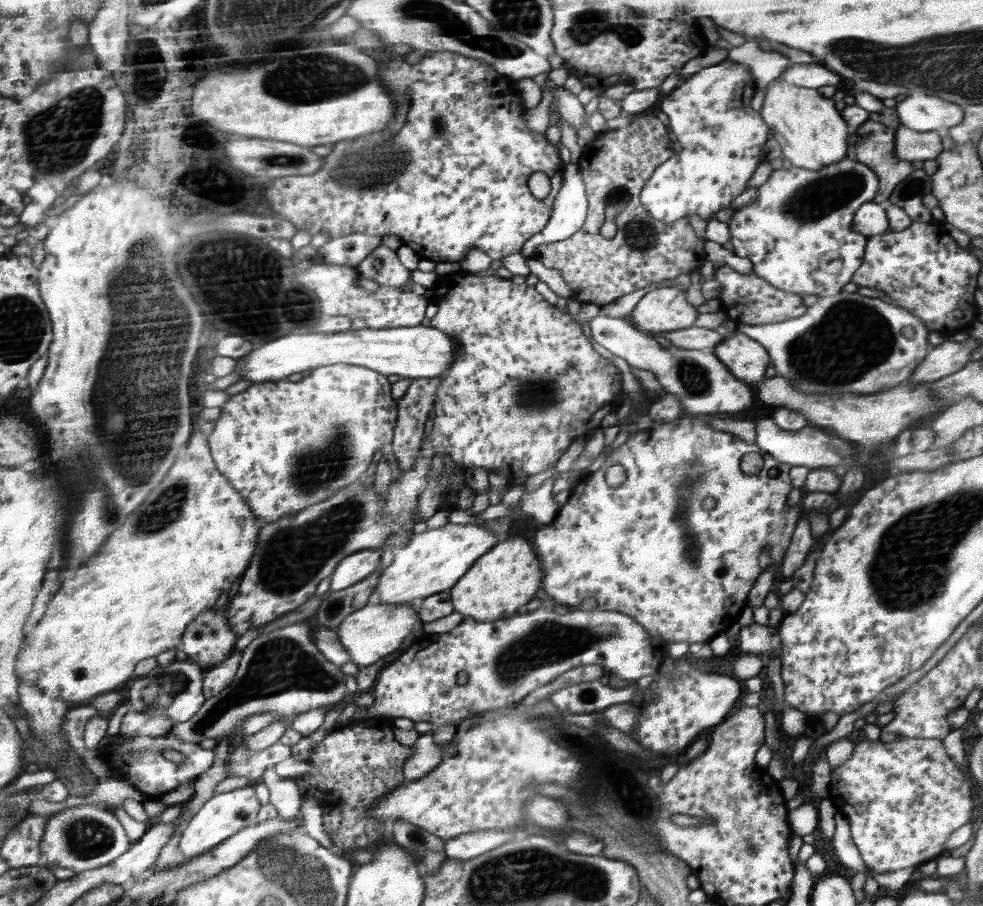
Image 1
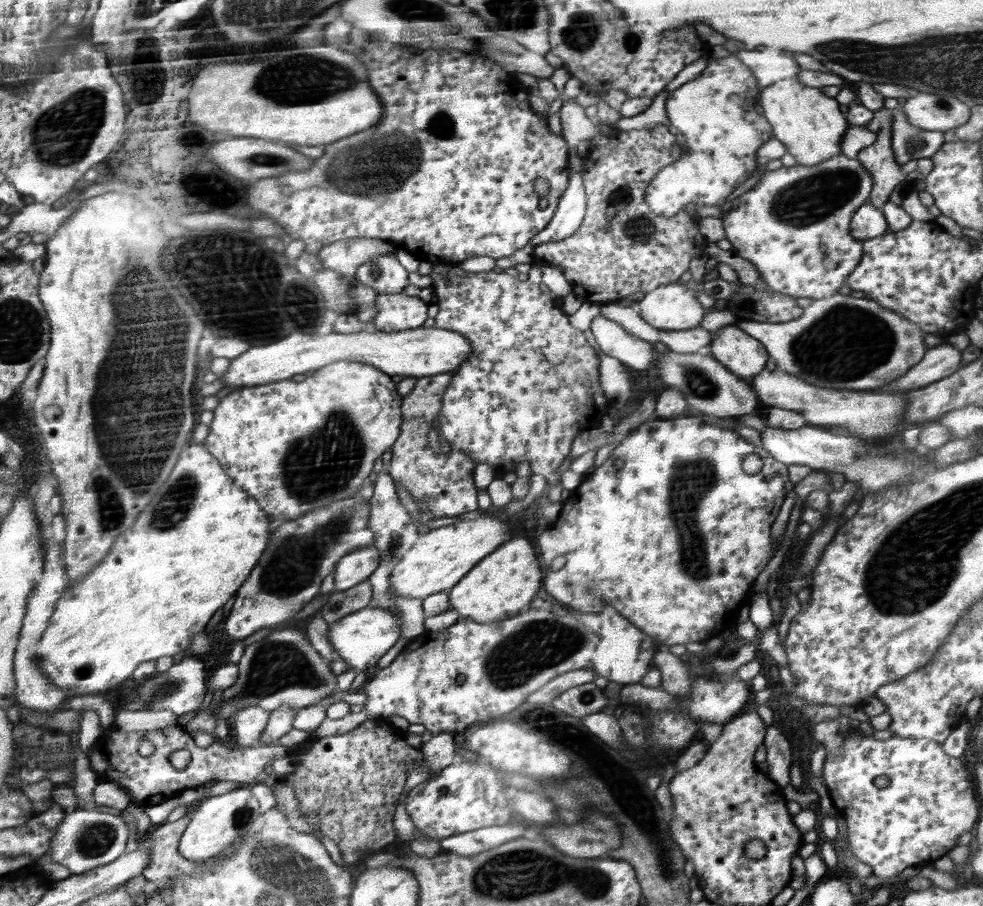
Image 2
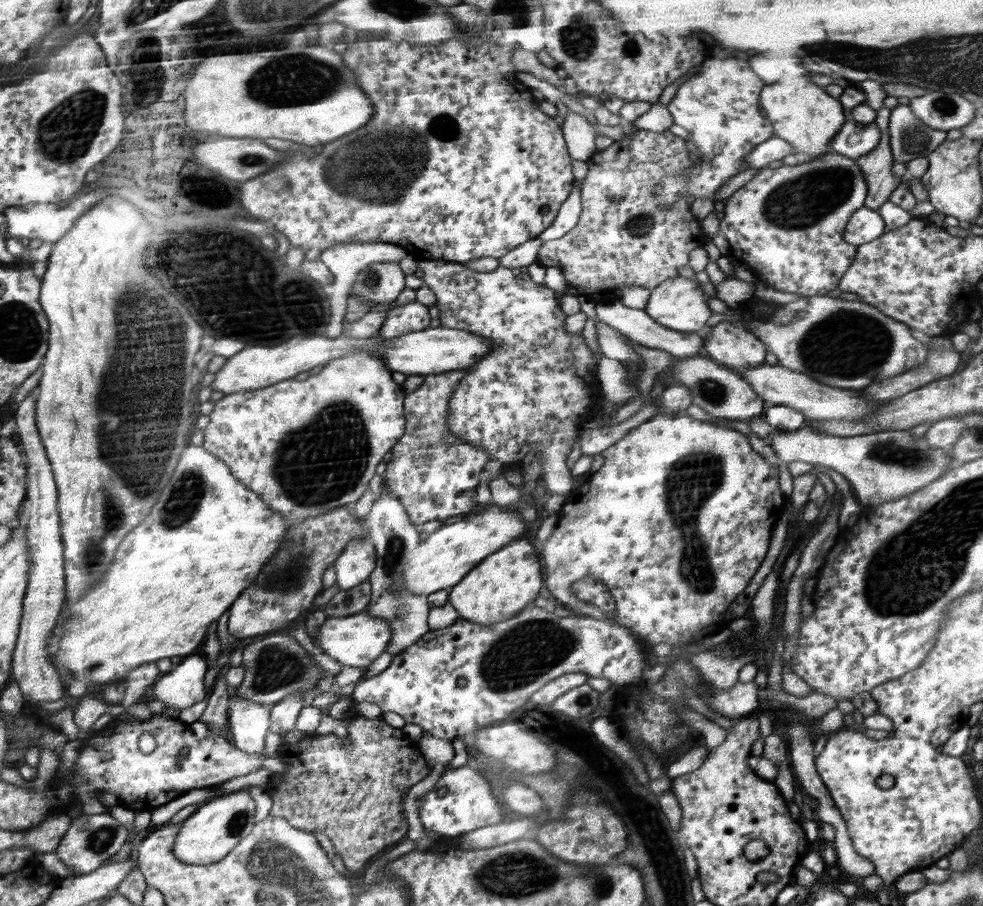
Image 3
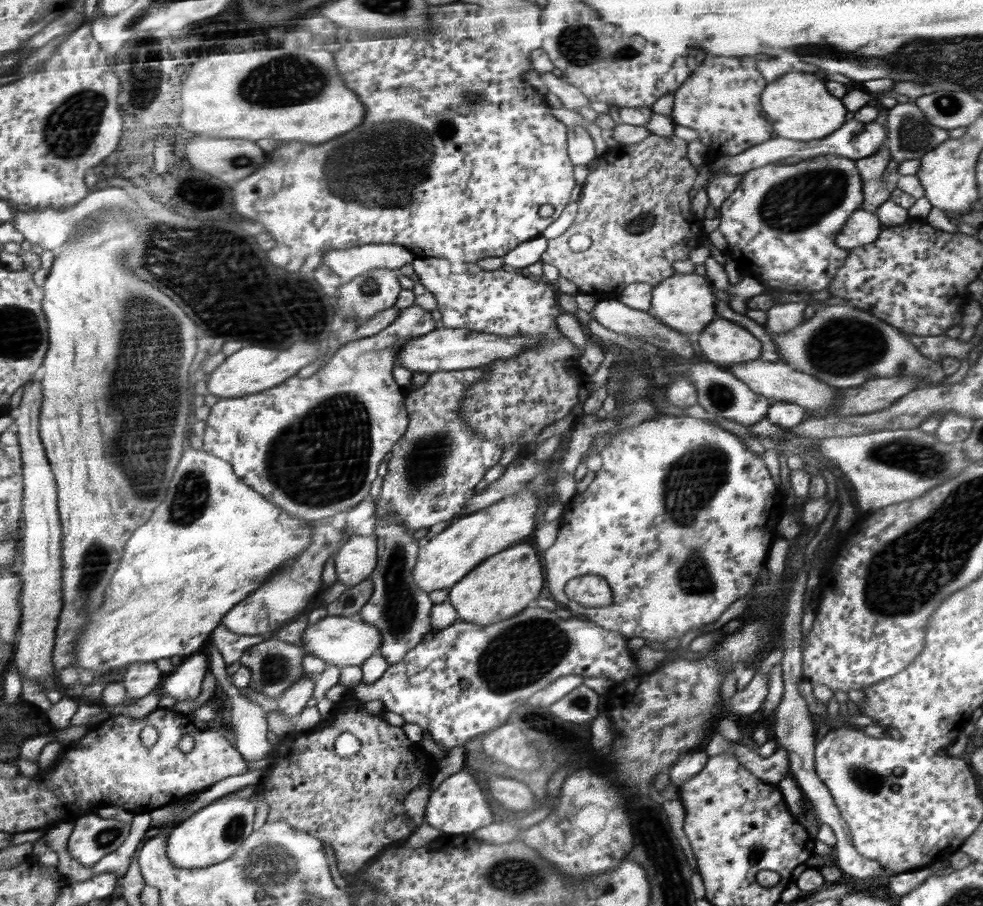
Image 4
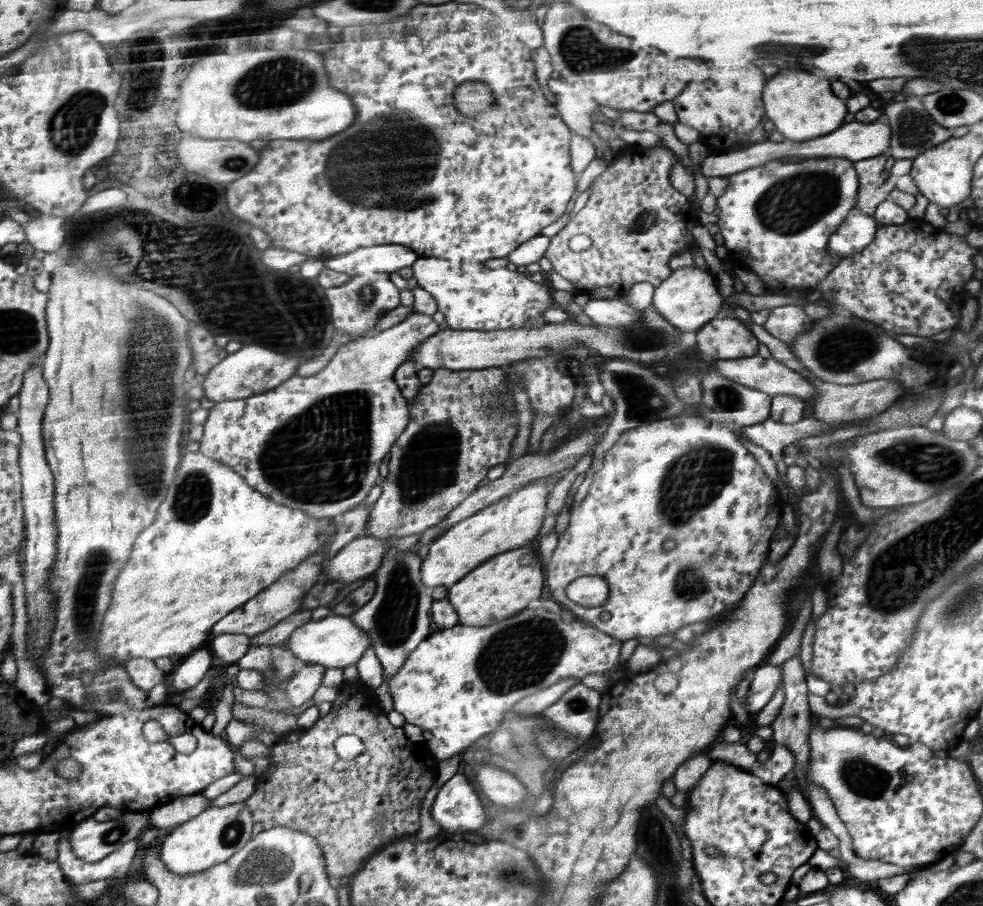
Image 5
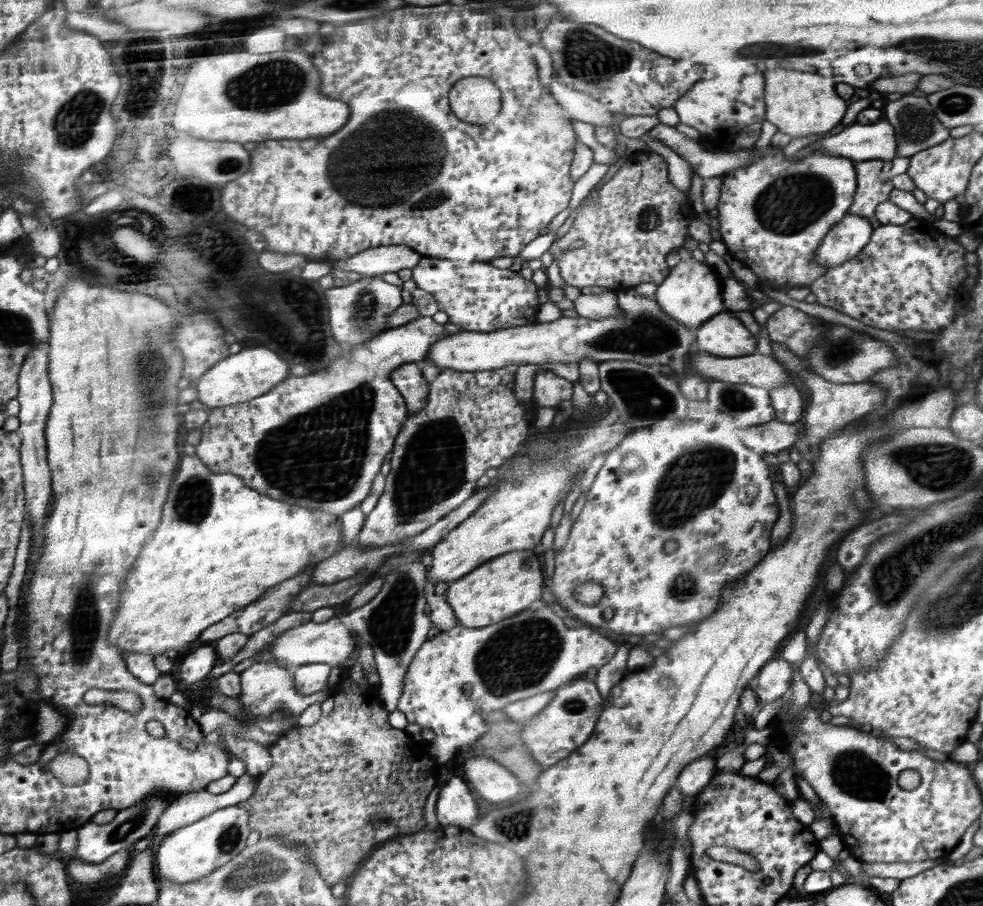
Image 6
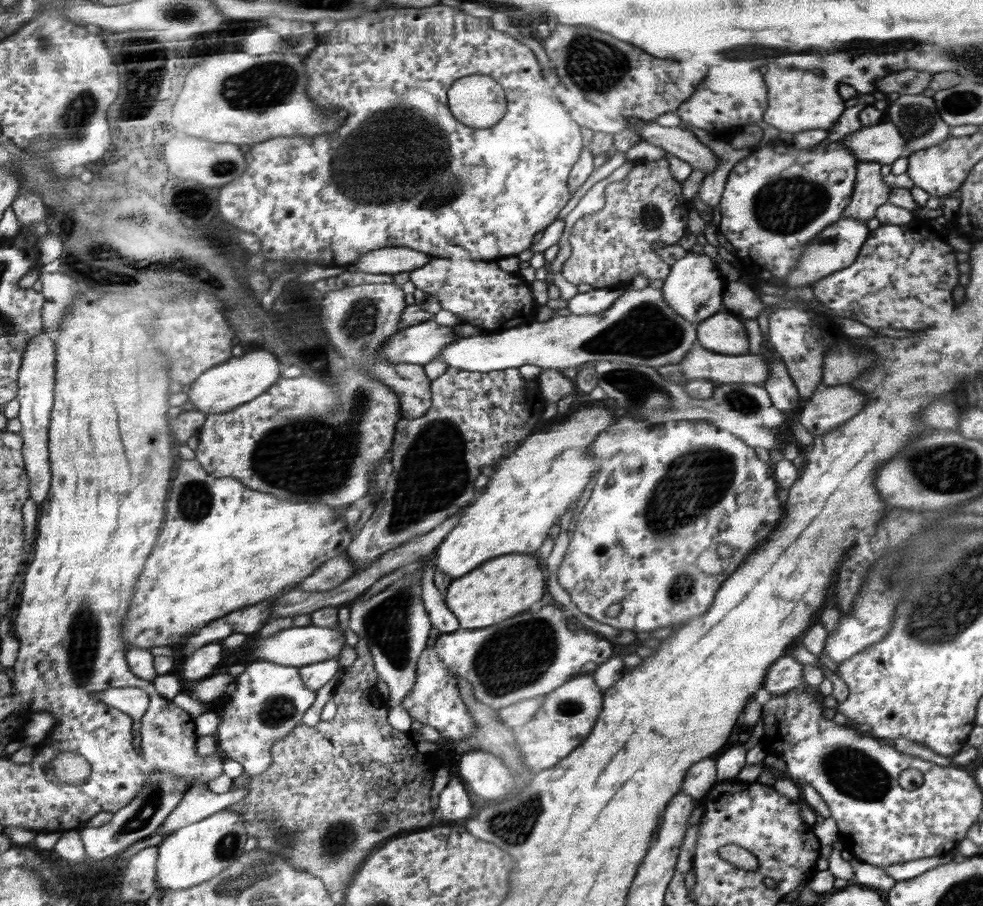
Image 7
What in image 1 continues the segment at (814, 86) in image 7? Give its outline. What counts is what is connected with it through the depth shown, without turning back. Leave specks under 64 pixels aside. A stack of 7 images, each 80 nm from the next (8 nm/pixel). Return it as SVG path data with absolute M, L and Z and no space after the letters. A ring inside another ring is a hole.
M776 81L767 89L759 112L773 130L772 136L780 143L782 154L793 167L820 170L846 158L848 125L834 106L834 100L818 93L818 89Z

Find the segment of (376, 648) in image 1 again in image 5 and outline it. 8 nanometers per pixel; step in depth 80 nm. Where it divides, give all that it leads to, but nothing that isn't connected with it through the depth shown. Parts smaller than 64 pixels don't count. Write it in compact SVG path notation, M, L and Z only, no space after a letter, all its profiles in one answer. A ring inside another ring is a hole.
M333 615L322 620L310 620L301 626L283 644L297 658L296 667L301 669L305 664L318 663L323 667L343 668L356 664L364 651L370 647L369 636L356 626L351 617Z

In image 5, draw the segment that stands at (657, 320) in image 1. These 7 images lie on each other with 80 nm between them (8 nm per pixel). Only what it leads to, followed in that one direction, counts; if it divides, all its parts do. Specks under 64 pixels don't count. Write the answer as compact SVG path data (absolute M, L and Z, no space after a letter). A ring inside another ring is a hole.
M685 266L676 269L671 276L655 288L653 295L654 308L672 326L676 326L682 332L694 332L710 324L710 320L720 312L722 308L722 296L718 294L718 288L712 280L712 276L706 269L696 266Z

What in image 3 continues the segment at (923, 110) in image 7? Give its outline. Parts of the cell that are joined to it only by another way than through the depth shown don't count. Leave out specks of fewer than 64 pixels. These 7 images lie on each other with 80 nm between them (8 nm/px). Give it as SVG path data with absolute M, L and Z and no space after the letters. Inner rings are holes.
M897 105L890 118L890 143L896 162L927 157L946 141L947 131L928 126L908 105Z

